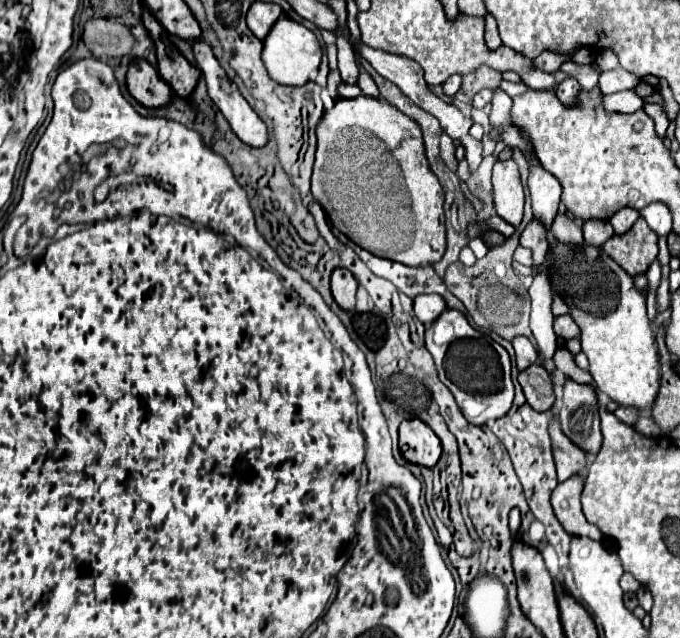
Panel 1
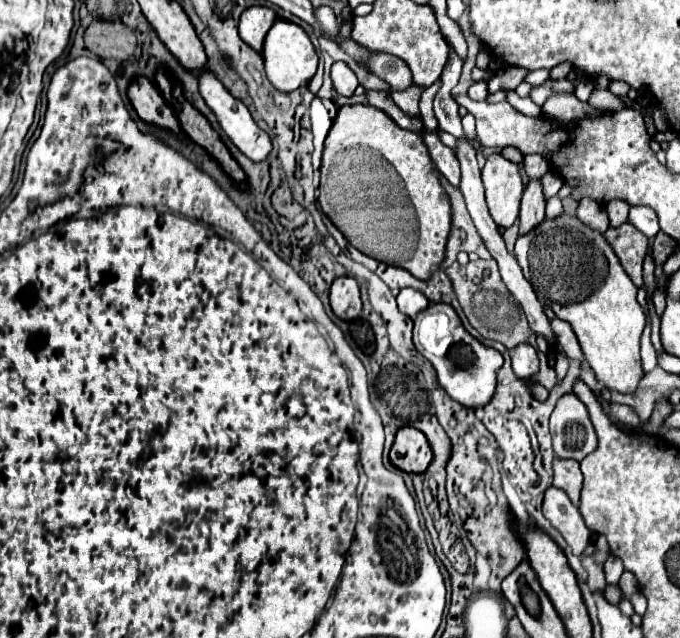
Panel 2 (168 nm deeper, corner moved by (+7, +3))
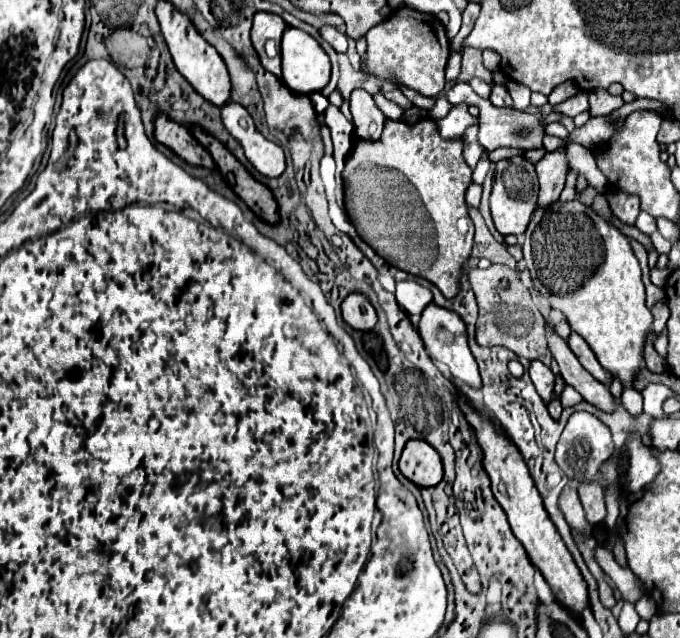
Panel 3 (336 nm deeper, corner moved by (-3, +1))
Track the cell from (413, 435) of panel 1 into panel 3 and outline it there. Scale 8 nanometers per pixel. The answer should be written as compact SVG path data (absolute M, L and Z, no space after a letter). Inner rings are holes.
M408 441L400 457L400 471L418 487L434 487L442 481L442 459L426 441Z

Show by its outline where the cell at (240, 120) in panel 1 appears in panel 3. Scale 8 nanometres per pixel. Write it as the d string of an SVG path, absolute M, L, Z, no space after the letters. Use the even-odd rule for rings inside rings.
M228 101L228 105L222 107L222 121L228 133L236 141L240 141L248 161L256 167L260 175L274 179L284 173L286 161L282 147L260 135L260 131L254 127L250 113L242 105Z

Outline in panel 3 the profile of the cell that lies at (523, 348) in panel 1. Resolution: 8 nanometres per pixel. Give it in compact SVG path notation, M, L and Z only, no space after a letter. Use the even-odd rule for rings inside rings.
M532 361L528 373L532 377L532 383L534 383L538 395L548 405L554 399L554 393L552 393L552 389L554 389L554 373L540 361Z

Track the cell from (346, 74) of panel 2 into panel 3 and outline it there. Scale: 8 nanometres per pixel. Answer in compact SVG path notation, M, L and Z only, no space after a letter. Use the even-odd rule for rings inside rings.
M356 89L350 97L350 113L354 125L354 137L360 141L376 141L384 129L384 113L376 107L372 95L364 89Z

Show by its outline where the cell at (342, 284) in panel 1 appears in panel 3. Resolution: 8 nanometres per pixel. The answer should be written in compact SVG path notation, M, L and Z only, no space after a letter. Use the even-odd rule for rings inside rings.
M352 293L342 301L342 319L356 331L372 331L376 325L376 311L360 293Z

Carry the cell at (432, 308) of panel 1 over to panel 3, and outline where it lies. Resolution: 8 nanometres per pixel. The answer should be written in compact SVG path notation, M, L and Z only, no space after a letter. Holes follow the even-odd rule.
M396 281L396 301L408 315L420 315L422 309L432 303L430 289L418 285L416 281Z

